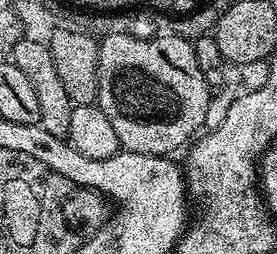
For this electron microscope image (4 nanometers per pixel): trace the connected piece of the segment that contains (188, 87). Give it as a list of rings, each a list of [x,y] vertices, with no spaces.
[[[109,34],[99,40],[97,103],[113,125],[120,149],[128,152],[170,157],[175,154],[171,152],[177,151],[183,143],[186,145],[205,122],[213,93],[211,88],[207,89],[207,80],[201,66],[197,66],[194,43],[183,36],[155,36],[152,40],[142,40],[138,34]]]

